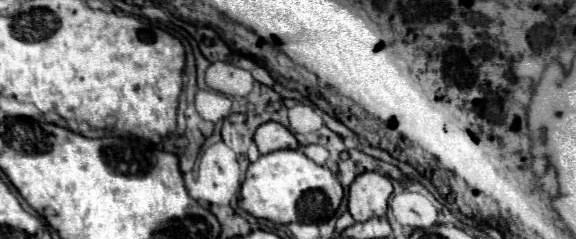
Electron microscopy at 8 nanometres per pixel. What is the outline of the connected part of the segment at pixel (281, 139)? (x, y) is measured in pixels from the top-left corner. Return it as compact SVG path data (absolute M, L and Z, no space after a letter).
M278 122L262 124L254 134L254 142L256 142L260 154L270 154L270 152L284 150L284 148L290 148L290 150L300 148L294 134L286 126L278 124Z

